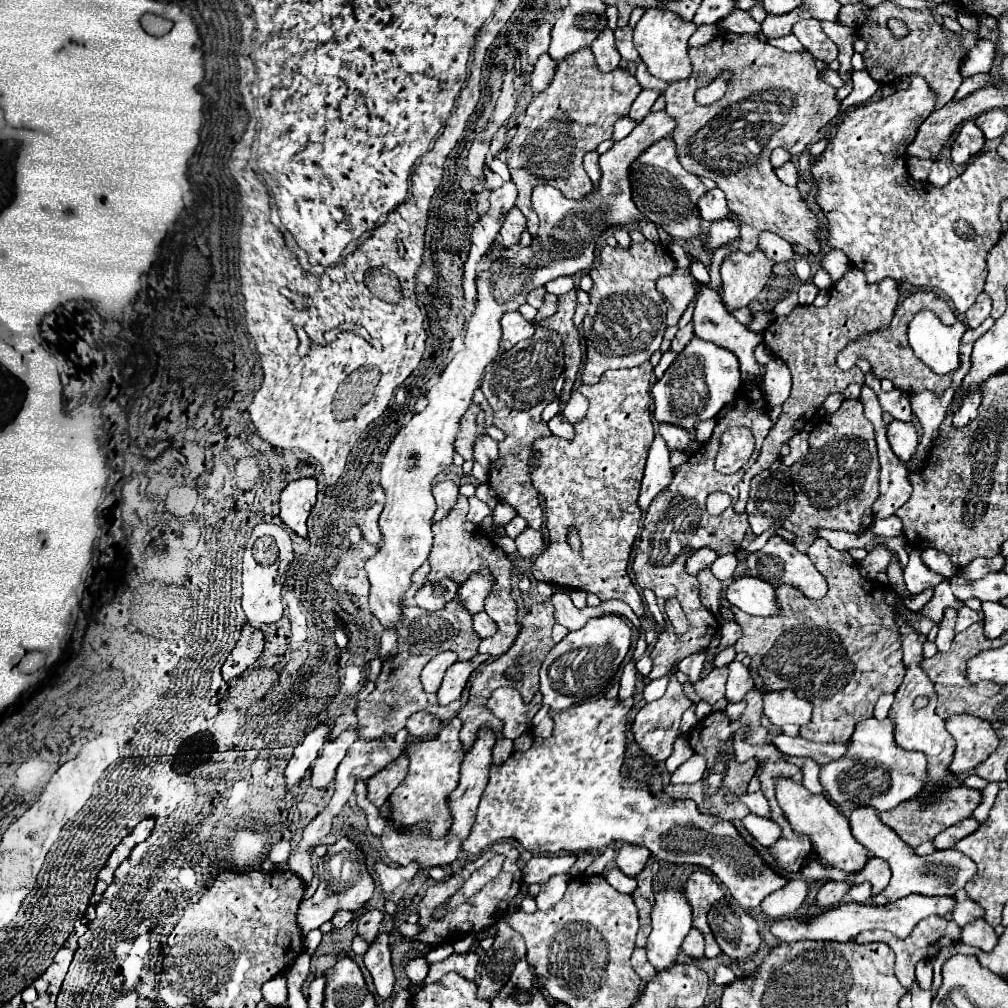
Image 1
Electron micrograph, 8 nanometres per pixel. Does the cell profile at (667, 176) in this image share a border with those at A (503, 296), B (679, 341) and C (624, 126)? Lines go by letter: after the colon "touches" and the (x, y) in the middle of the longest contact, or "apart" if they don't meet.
A: touches (630, 175)
B: apart
C: apart

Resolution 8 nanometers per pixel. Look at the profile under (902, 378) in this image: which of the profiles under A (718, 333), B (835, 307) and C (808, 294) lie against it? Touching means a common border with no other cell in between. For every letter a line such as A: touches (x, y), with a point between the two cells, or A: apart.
A: apart
B: touches (861, 337)
C: apart

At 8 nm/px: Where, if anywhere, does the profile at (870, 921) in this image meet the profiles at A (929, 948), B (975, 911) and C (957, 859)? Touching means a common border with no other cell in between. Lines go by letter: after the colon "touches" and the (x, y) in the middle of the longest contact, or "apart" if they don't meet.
A: touches (894, 934)
B: touches (955, 904)
C: touches (911, 894)

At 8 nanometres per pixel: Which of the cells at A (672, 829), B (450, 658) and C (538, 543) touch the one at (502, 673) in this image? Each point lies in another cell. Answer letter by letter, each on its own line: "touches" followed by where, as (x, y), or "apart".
A: touches (505, 761)
B: apart
C: apart

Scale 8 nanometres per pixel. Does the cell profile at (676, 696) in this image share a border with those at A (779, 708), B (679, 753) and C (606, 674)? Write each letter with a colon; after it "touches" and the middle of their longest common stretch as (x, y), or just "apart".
A: apart
B: touches (672, 748)
C: apart

